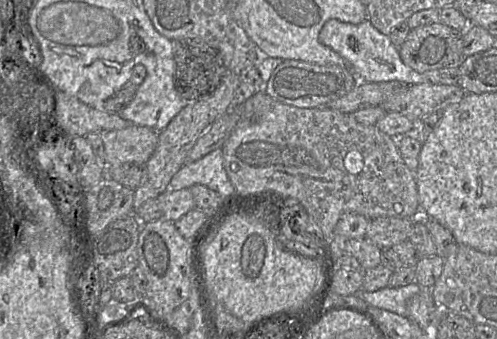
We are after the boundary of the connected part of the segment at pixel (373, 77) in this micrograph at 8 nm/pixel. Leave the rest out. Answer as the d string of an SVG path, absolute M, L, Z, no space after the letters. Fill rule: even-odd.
M330 19L321 28L318 39L321 44L331 48L343 57L360 82L397 81L408 85L416 85L426 81L423 74L413 70L402 61L399 48L392 44L389 35L379 32L368 19L359 24Z

